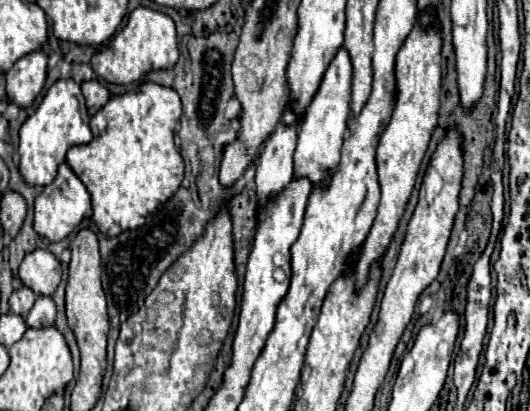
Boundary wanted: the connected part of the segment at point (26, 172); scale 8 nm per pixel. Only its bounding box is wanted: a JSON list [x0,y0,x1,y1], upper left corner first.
[19,78,93,186]

